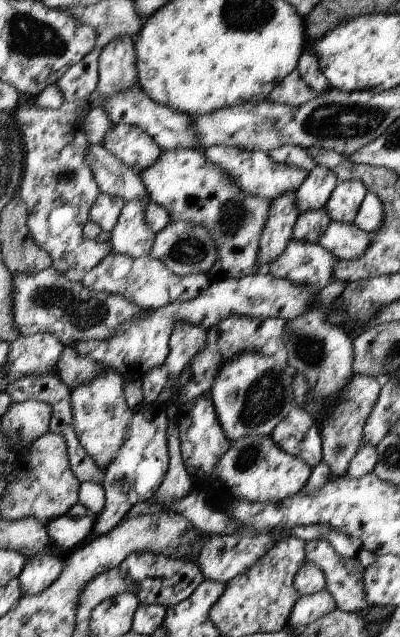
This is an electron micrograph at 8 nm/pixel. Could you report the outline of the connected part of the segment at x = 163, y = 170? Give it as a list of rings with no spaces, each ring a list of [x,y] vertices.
[[[177,148],[176,150],[162,150],[161,155],[157,158],[156,163],[150,168],[143,170],[140,173],[140,176],[142,177],[147,191],[150,193],[149,201],[155,202],[157,205],[164,207],[169,212],[171,222],[190,221],[193,224],[201,224],[210,233],[214,247],[216,248],[217,258],[214,259],[211,269],[207,274],[205,274],[209,281],[219,281],[223,278],[239,279],[251,274],[255,274],[257,271],[259,271],[259,267],[261,266],[259,266],[256,261],[258,260],[260,237],[264,227],[266,226],[267,218],[270,215],[270,203],[272,204],[273,200],[262,198],[261,196],[255,196],[253,194],[244,192],[241,188],[238,188],[238,185],[232,180],[232,177],[227,172],[222,172],[222,169],[218,165],[211,163],[211,161],[206,161],[204,152],[199,150],[186,150],[185,148]]]

